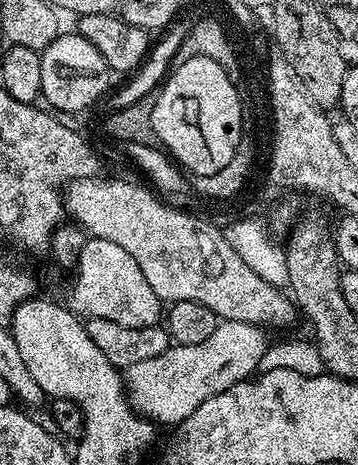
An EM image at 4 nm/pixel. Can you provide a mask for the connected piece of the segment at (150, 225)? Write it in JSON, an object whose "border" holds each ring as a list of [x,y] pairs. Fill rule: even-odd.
{"border":[[[103,174],[72,180],[65,188],[65,206],[70,217],[83,225],[88,237],[117,242],[117,246],[122,246],[137,261],[137,266],[141,266],[145,282],[153,286],[153,294],[157,294],[159,300],[171,304],[201,302],[201,306],[209,306],[209,310],[213,310],[213,314],[220,320],[249,322],[260,326],[272,324],[275,328],[287,328],[294,322],[297,307],[292,297],[283,288],[275,288],[269,282],[257,278],[257,274],[253,274],[253,270],[241,262],[241,254],[233,250],[222,227],[214,228],[207,220],[198,220],[187,212],[166,208],[165,204],[162,199],[153,200],[147,195],[142,183],[106,180]]]}

